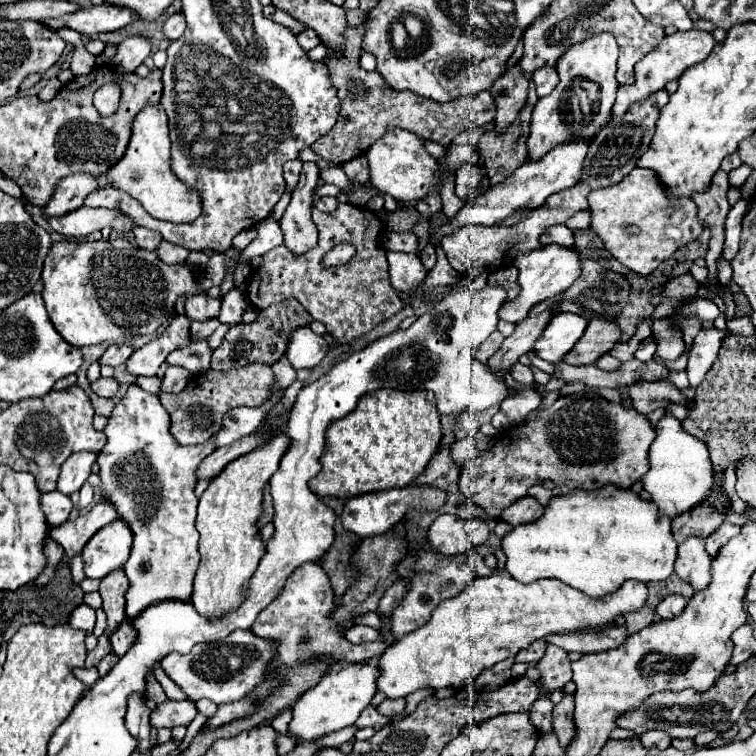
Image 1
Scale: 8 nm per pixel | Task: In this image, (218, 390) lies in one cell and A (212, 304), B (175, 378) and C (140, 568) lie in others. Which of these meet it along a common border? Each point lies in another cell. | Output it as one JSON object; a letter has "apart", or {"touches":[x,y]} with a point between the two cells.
{"A":"apart","B":{"touches":[179,391]},"C":{"touches":[170,430]}}

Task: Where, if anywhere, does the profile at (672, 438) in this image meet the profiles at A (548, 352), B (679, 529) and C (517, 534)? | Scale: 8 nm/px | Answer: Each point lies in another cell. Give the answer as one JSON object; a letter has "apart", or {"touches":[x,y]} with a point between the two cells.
{"A":"apart","B":{"touches":[692,507]},"C":{"touches":[659,511]}}

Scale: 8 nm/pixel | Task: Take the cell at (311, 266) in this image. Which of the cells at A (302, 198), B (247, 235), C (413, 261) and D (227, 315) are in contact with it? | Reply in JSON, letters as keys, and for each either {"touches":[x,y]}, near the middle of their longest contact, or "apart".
{"A":{"touches":[317,237]},"B":"apart","C":{"touches":[390,276]},"D":{"touches":[246,297]}}

